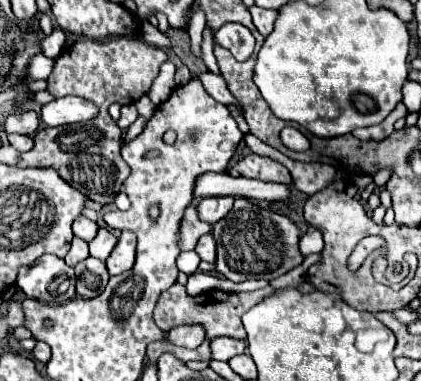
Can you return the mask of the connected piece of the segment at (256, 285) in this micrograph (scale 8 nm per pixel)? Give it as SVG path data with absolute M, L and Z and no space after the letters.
M193 273L189 275L189 281L187 281L187 293L193 293L193 295L199 295L199 293L205 293L205 291L211 291L211 289L221 289L221 291L253 291L253 289L261 289L261 287L267 287L269 281L247 281L247 283L231 283L229 279L221 279L221 277L215 277L213 273Z

